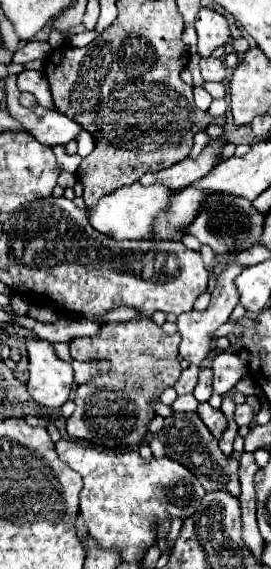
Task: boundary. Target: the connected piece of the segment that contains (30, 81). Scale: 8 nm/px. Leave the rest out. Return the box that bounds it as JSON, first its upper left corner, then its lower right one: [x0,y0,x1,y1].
[17,70,55,108]

